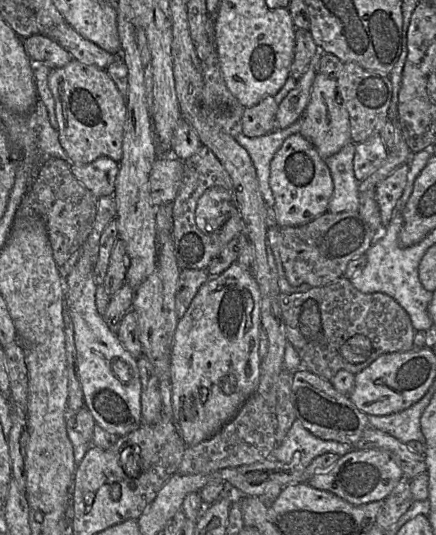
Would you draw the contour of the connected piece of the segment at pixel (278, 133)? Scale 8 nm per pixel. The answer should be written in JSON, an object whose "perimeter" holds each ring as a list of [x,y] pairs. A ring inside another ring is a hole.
{"perimeter":[[[301,119],[283,129],[275,129],[270,133],[250,138],[240,133],[237,142],[248,152],[256,170],[259,188],[268,207],[274,207],[275,199],[269,184],[270,164],[283,142],[290,135],[299,133]]]}

